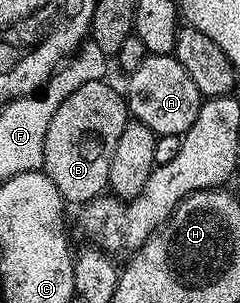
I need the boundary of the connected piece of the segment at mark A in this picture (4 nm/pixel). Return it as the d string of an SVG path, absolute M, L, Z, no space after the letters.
M148 54L145 62L137 66L126 77L125 99L127 111L138 123L149 126L156 137L181 136L197 122L197 114L203 105L204 96L197 90L193 78L189 78L185 66L177 62L174 54L169 56L153 56Z

